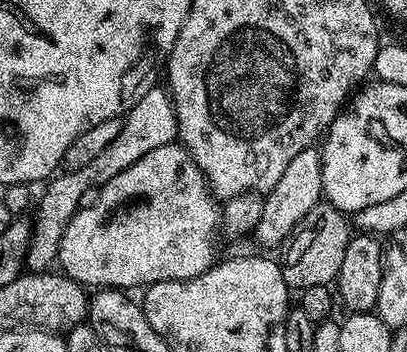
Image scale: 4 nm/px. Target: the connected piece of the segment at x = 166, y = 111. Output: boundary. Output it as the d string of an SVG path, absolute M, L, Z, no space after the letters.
M163 87L145 91L145 95L141 95L138 103L122 118L121 124L123 126L116 131L115 138L104 149L97 150L80 169L71 169L68 173L60 172L52 176L46 182L47 190L40 197L38 194L37 204L33 209L35 221L33 220L31 240L25 258L26 268L30 272L41 273L50 270L56 264L65 227L79 212L78 199L85 191L99 189L105 183L109 183L113 175L121 175L125 167L133 167L133 163L137 163L141 155L149 155L149 151L157 151L157 147L172 144L179 135L179 124L171 95Z

